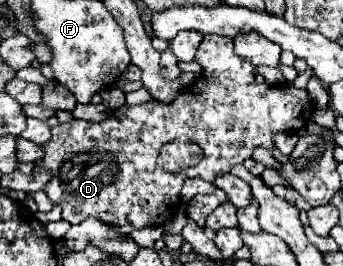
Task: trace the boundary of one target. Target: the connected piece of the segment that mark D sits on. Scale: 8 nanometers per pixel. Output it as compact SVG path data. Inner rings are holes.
M204 36L196 62L204 68L204 76L196 80L196 90L182 92L172 104L160 104L156 100L128 106L128 116L118 116L116 112L98 124L88 120L72 120L68 124L58 124L52 128L52 138L44 144L44 158L36 162L34 172L48 172L54 178L48 182L44 192L62 208L62 218L70 224L78 224L90 216L102 222L114 222L120 234L130 234L146 226L164 226L168 218L176 214L180 188L184 178L200 176L206 182L214 182L216 174L226 174L234 164L242 164L250 158L252 148L262 146L270 150L274 146L272 136L276 132L296 132L304 126L304 112L308 118L312 112L312 102L306 90L296 88L290 82L268 86L254 82L254 66L236 56L232 50L232 38L224 36ZM186 138L198 150L178 150L176 140Z

